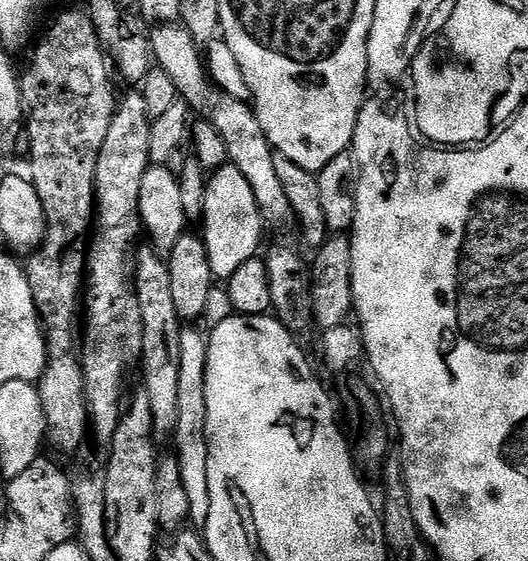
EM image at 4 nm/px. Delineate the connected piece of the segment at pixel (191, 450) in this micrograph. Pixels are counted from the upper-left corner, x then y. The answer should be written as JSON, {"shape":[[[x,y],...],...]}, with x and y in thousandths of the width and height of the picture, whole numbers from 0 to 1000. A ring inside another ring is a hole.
{"shape":[[[360,579],[341,601],[341,695],[335,697],[333,722],[337,749],[326,783],[337,795],[333,816],[348,873],[360,895],[358,930],[369,941],[388,941],[394,929],[394,786],[390,784],[390,652],[394,651],[394,604]]]}

